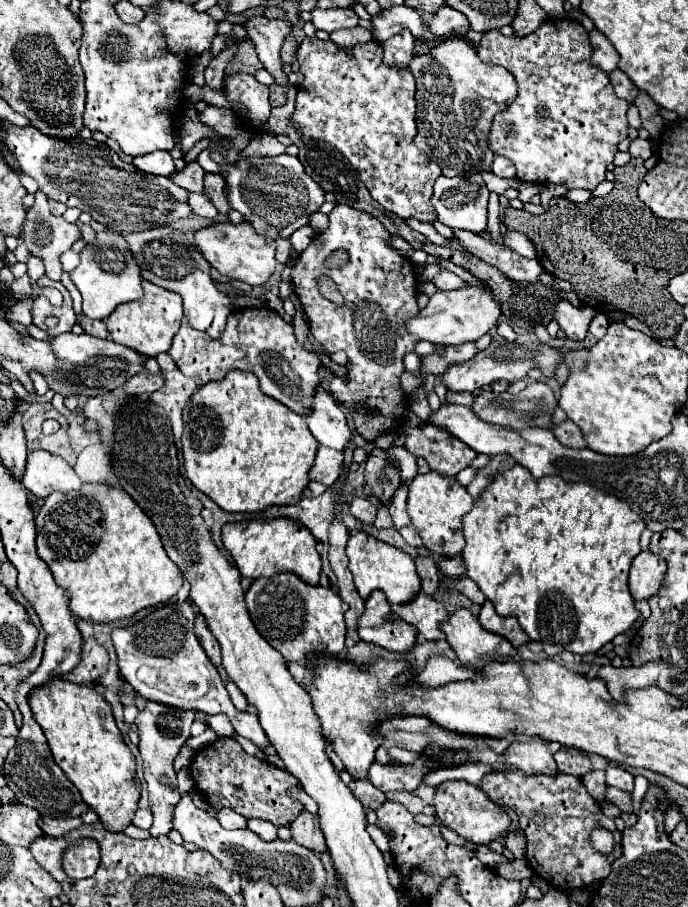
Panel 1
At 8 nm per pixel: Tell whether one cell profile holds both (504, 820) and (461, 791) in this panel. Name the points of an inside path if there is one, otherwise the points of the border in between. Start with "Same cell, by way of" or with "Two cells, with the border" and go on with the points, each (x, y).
Same cell, by way of (472, 816)

